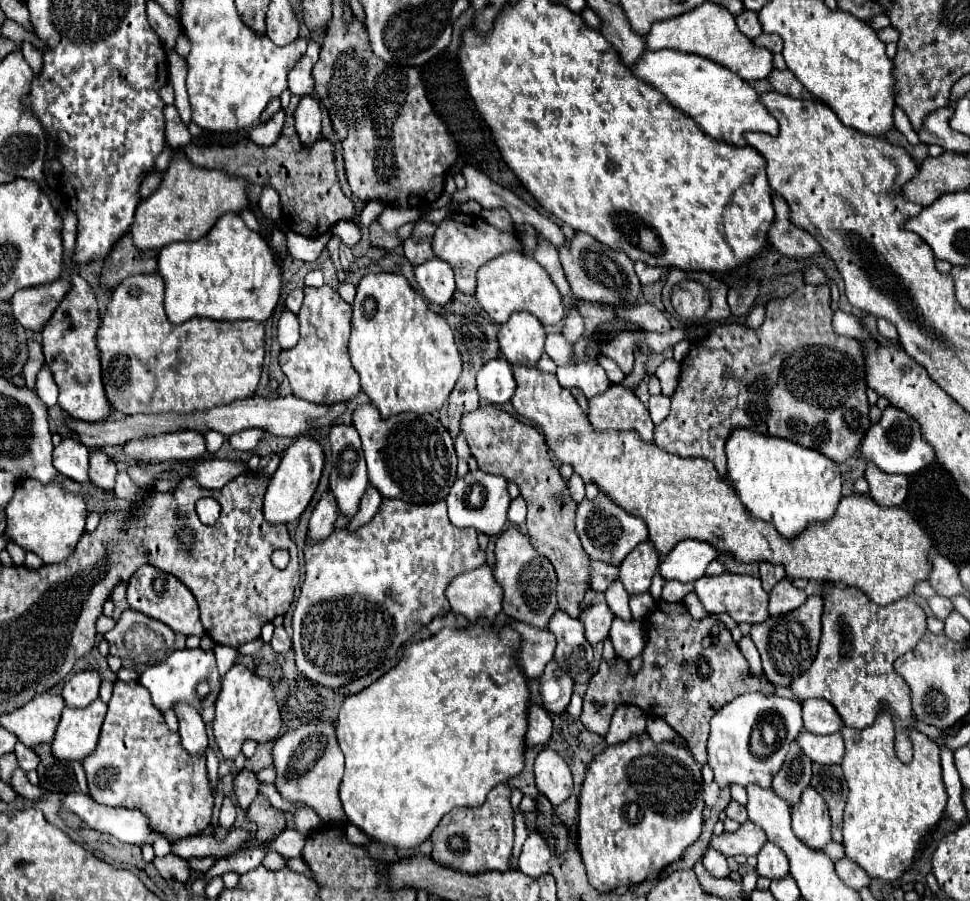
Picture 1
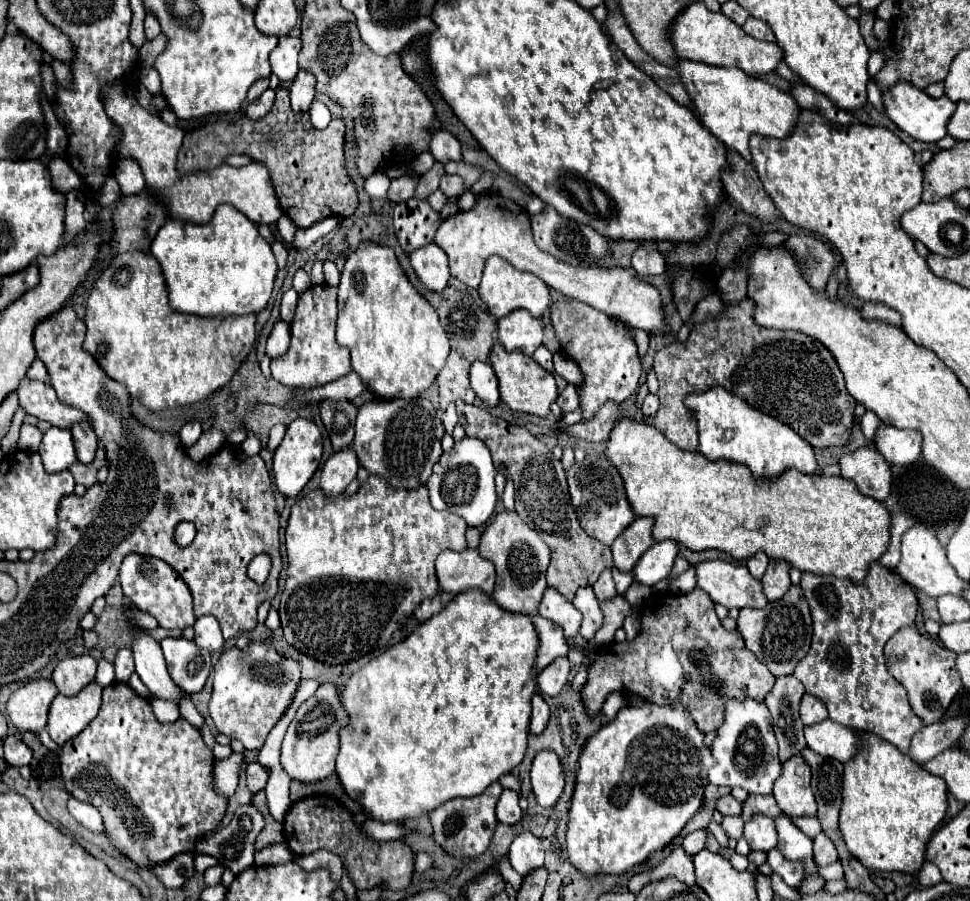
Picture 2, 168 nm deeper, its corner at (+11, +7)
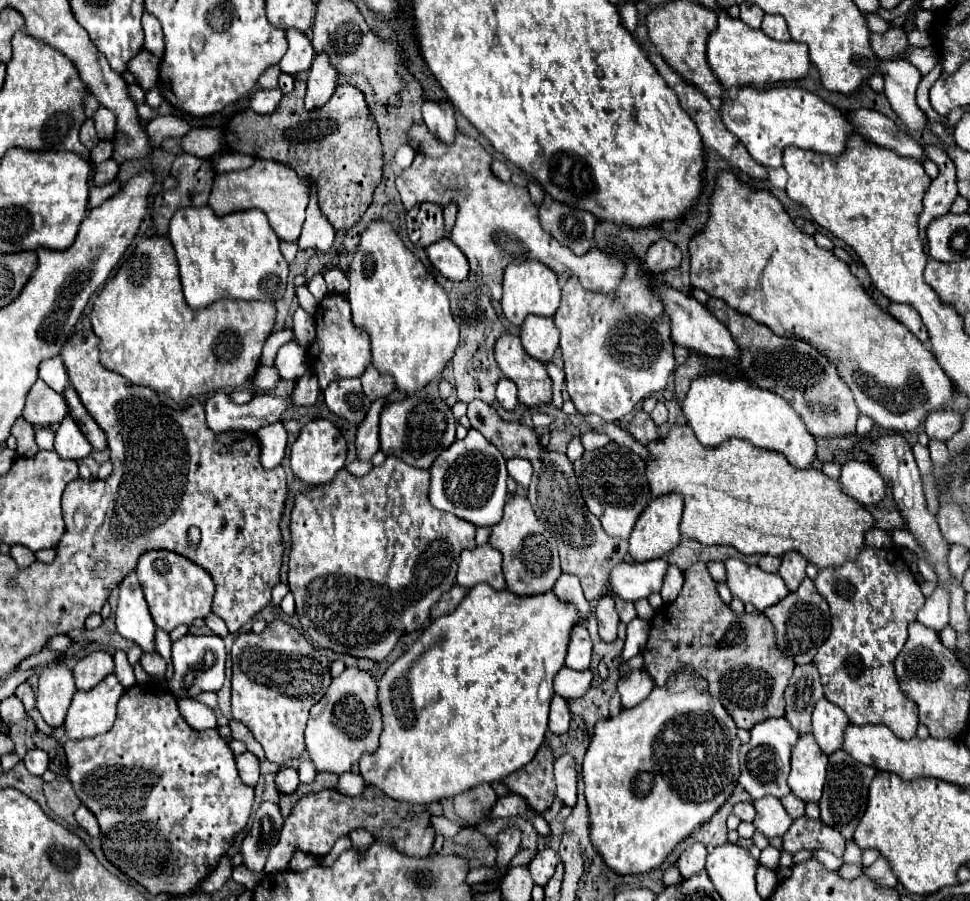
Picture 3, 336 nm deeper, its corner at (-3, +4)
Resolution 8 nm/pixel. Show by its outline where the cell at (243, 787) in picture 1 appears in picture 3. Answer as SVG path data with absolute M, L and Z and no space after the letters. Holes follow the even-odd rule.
M282 767L278 773L276 773L276 789L280 791L280 793L292 793L292 791L296 791L296 787L298 787L298 773L296 773L296 769L292 769L292 767Z

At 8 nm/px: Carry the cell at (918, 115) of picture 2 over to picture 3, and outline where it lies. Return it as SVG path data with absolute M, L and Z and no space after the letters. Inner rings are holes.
M880 61L878 71L884 73L884 93L892 109L910 133L922 135L924 131L932 131L928 115L916 103L916 89L922 81L918 69L908 61Z

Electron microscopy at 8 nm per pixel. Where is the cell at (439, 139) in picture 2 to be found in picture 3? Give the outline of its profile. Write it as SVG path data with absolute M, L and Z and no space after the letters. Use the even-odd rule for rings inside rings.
M426 101L426 105L422 107L422 115L424 115L424 123L430 129L430 133L434 137L438 137L442 143L450 145L458 133L456 127L456 119L454 119L454 111L448 105L438 105L434 101Z

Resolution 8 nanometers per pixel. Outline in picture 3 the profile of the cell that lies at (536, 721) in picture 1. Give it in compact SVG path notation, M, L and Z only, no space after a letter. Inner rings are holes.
M554 695L552 697L552 703L550 703L550 723L548 723L548 729L556 735L562 735L568 731L568 725L570 725L570 711L568 711L568 701L562 699L560 695Z

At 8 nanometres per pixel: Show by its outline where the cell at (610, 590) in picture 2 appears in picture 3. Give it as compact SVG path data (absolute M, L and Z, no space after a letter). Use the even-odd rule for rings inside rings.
M614 597L614 603L616 603L616 611L620 615L620 619L624 623L630 623L634 617L636 617L636 611L634 611L634 605L630 601L624 601L620 597Z

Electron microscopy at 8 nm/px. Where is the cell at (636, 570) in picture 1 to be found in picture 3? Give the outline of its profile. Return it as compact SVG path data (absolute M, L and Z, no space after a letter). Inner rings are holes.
M664 495L652 499L630 535L630 555L634 561L650 561L668 555L680 541L678 523L682 517L682 497Z

